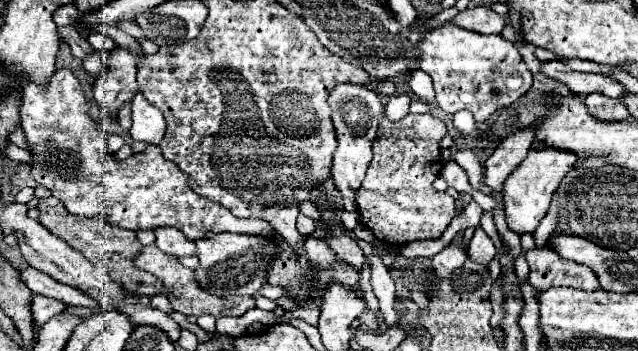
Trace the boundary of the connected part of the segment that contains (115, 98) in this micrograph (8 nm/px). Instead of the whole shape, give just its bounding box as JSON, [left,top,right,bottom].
[93,46,138,122]

